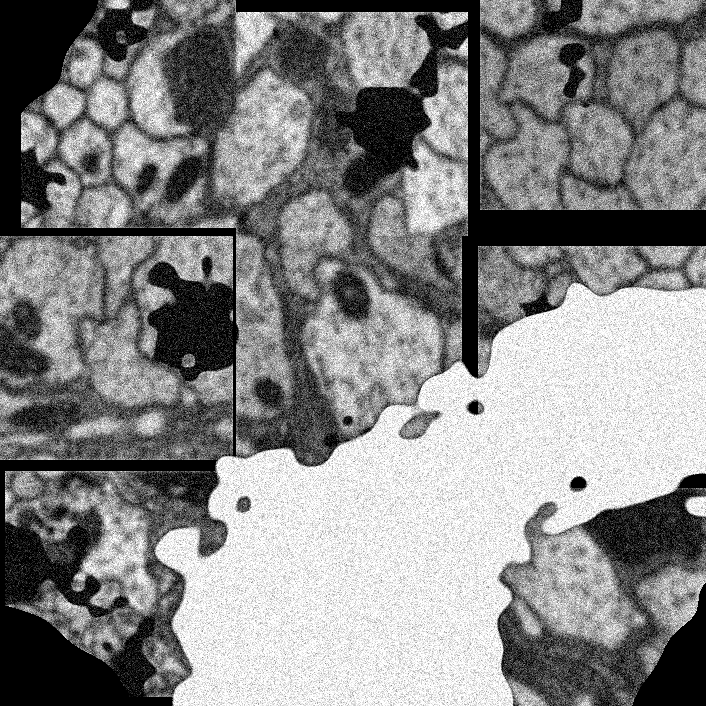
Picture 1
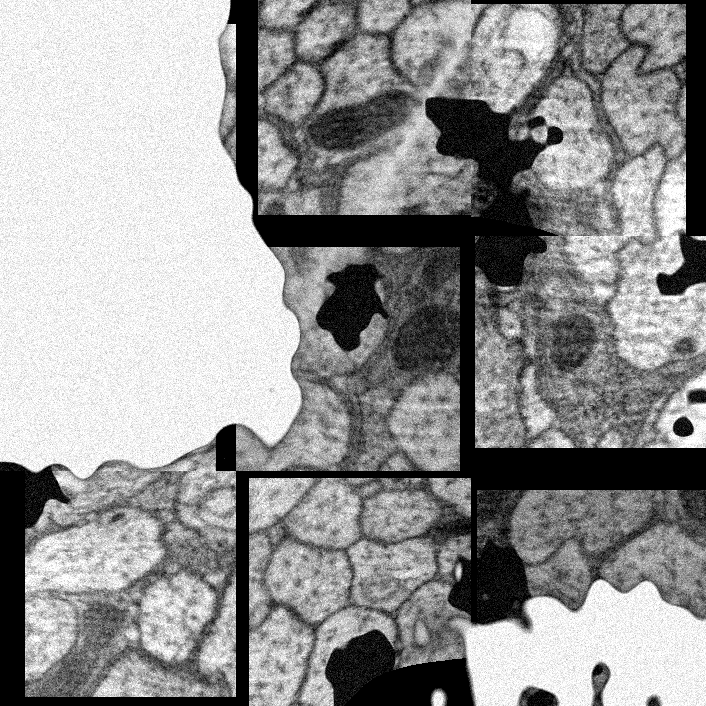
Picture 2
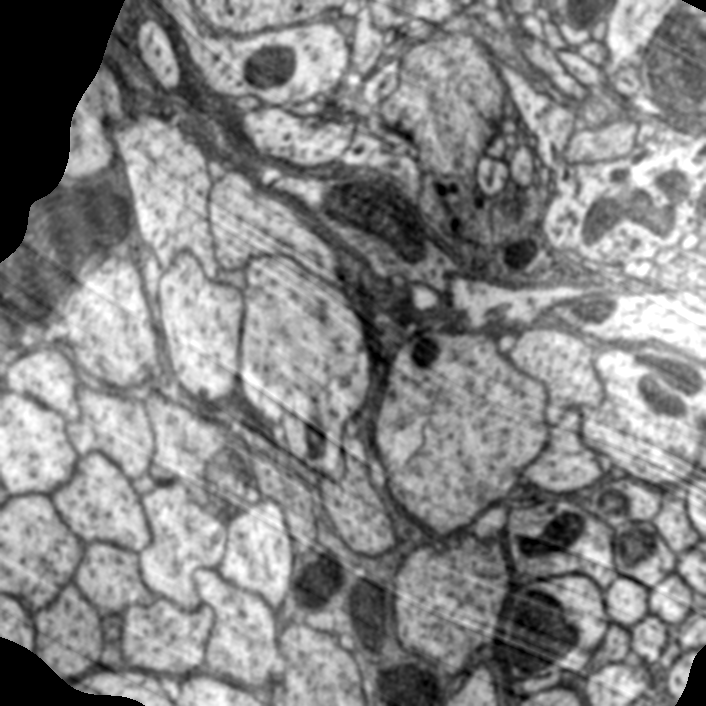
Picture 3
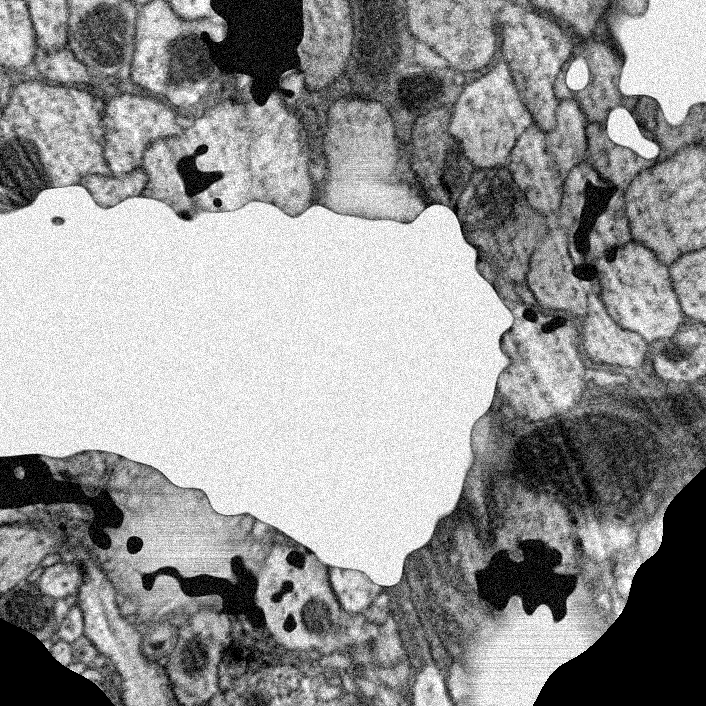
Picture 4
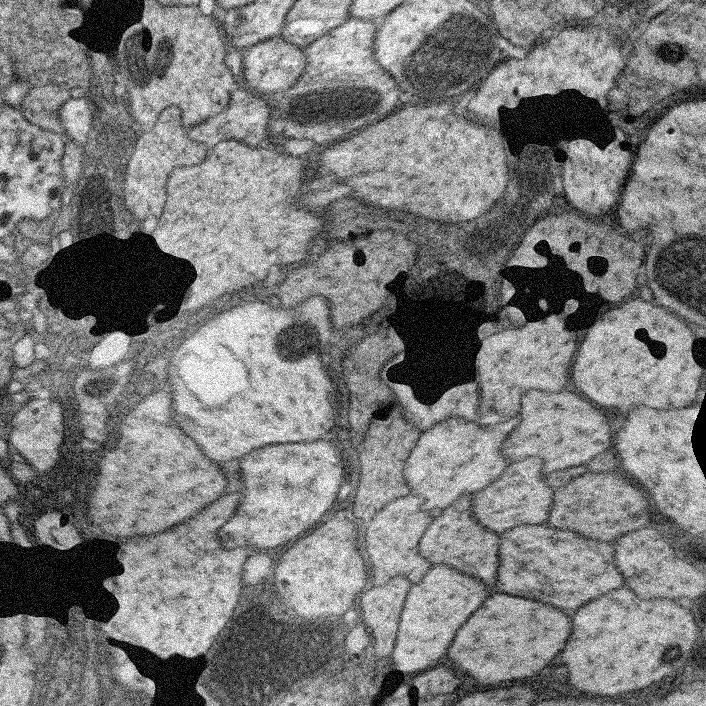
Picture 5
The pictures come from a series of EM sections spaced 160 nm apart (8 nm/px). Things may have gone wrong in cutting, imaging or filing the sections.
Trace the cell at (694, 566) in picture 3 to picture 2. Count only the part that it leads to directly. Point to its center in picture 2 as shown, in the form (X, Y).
(284, 3)

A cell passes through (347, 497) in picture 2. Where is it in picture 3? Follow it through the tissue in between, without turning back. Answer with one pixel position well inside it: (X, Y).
(108, 575)

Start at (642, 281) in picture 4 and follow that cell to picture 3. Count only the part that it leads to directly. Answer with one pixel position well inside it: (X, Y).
(29, 445)

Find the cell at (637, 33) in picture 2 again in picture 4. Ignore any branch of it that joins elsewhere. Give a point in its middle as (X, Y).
(539, 163)

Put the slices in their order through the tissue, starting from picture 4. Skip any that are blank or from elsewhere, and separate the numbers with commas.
4, 3, 1, 5, 2

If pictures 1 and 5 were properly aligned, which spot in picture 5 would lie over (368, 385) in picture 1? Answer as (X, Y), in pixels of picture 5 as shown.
(242, 359)

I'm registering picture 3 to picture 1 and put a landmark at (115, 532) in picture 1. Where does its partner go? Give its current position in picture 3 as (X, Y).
(581, 197)

